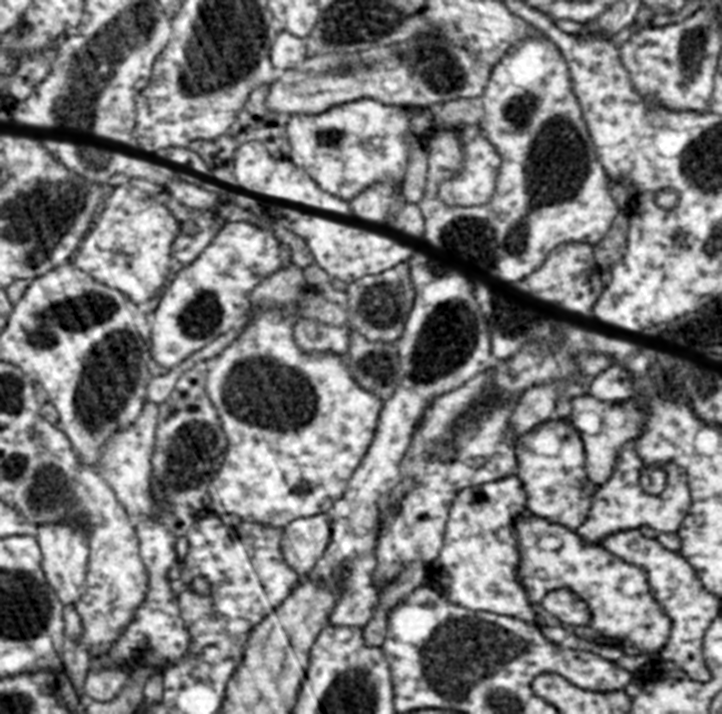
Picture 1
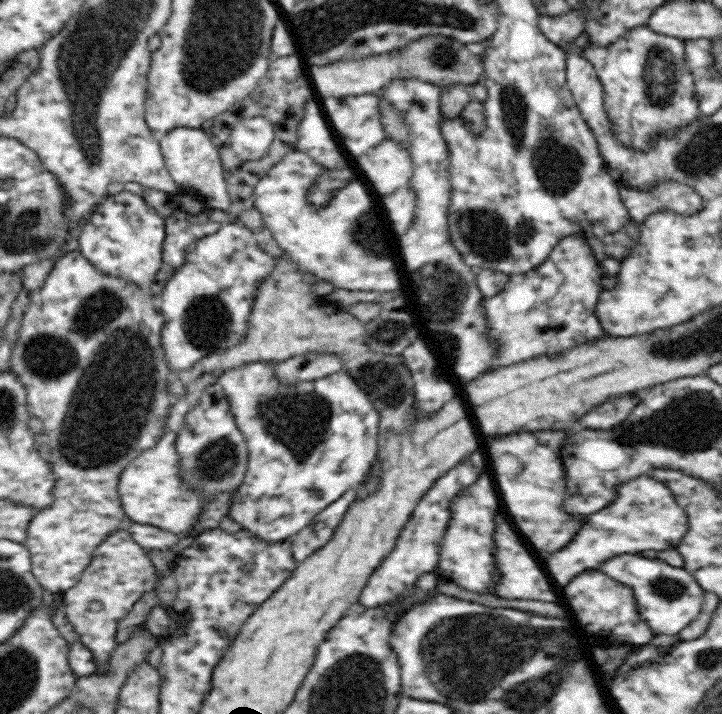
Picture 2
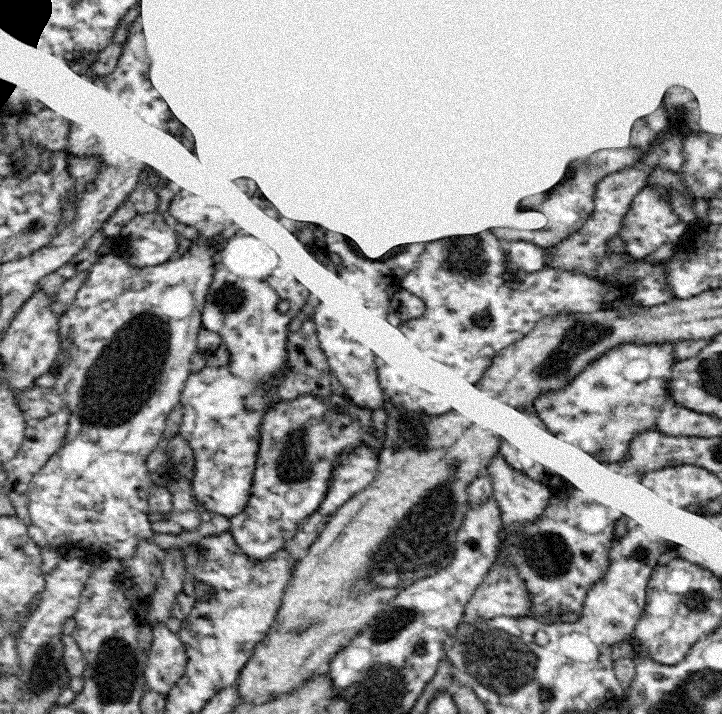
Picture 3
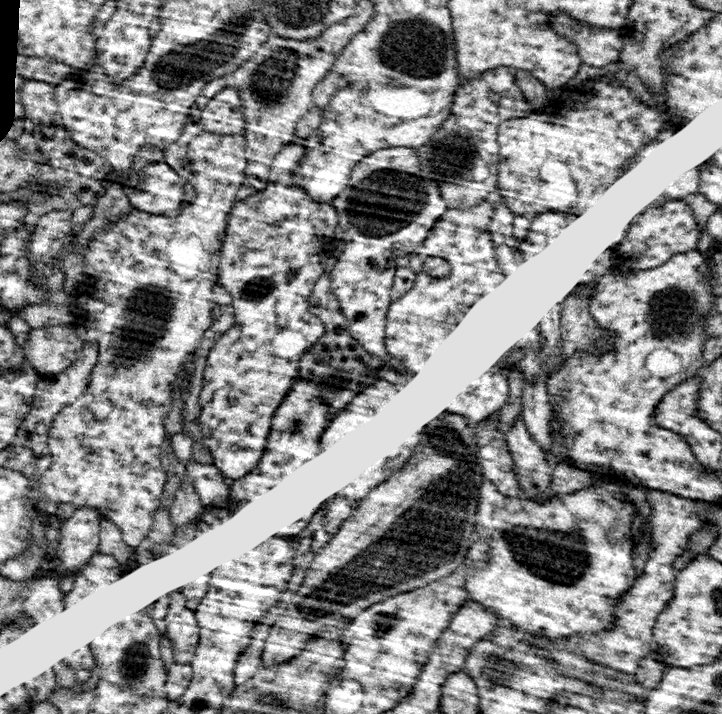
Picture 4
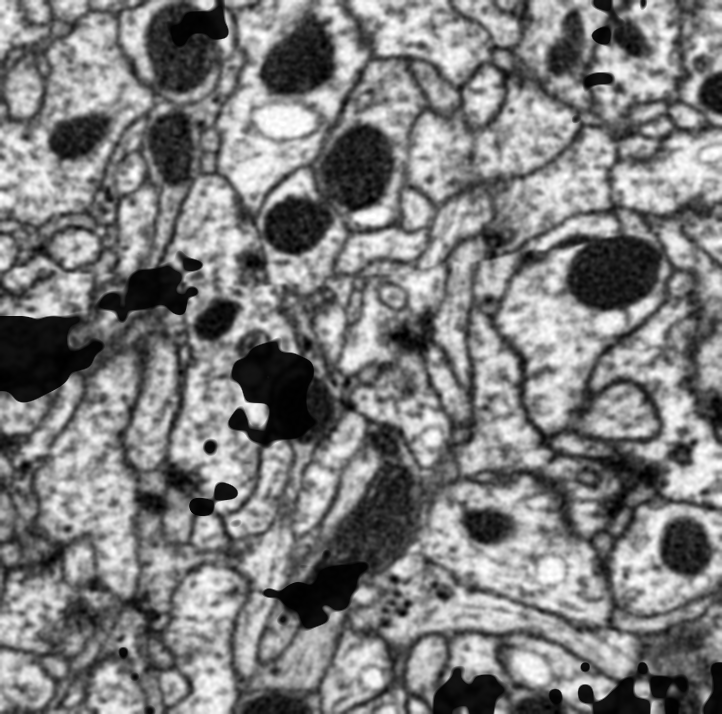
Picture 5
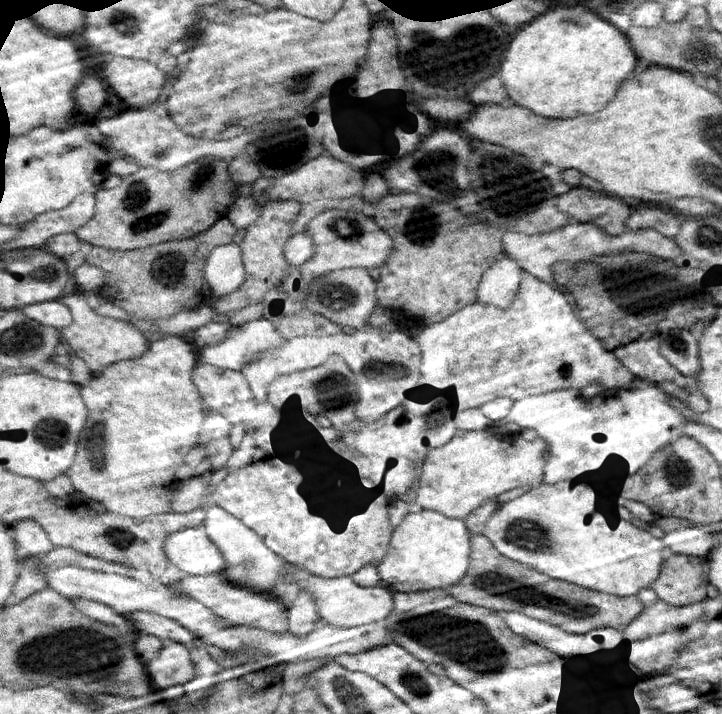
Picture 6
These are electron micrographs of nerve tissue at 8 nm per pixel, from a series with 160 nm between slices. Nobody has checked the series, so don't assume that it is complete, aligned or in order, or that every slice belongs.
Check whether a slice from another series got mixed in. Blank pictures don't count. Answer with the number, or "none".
6

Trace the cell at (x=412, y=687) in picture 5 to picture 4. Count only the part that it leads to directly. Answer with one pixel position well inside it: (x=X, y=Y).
(x=460, y=702)

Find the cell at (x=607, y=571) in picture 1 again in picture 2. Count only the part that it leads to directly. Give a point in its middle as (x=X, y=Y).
(x=595, y=611)

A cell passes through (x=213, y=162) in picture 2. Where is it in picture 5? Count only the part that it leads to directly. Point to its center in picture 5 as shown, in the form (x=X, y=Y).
(x=131, y=174)

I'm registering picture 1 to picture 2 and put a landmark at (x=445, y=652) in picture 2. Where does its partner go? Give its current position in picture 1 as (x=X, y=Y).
(x=440, y=654)

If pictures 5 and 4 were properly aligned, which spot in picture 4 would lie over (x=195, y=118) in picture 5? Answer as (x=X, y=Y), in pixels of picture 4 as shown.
(x=292, y=70)

